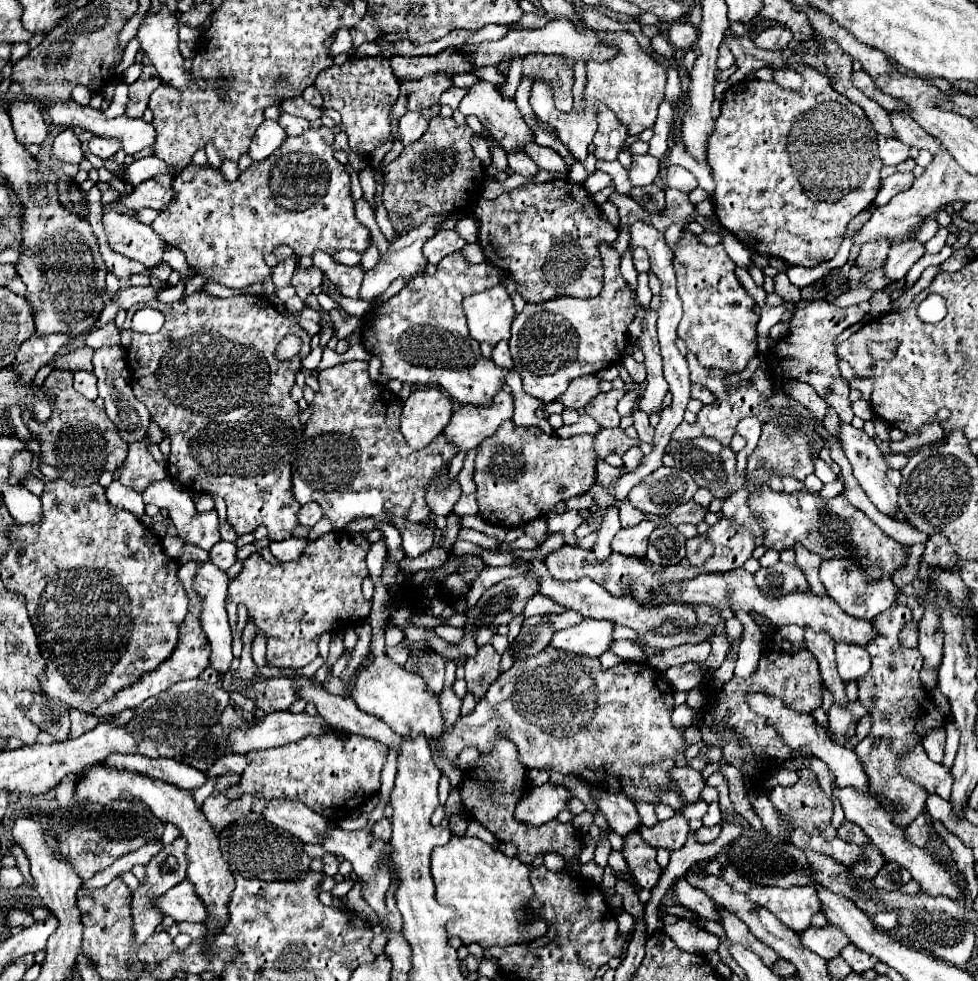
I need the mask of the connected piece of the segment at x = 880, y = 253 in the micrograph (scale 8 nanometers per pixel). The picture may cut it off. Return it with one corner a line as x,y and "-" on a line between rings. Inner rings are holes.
886,241
864,245
864,251
856,257
854,267
862,269
862,271
874,271
874,269
878,269
878,265
882,265
886,261
888,249
890,249
890,245

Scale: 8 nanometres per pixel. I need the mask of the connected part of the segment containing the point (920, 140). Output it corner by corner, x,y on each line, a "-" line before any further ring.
890,113
890,121
892,121
892,127
894,127
894,133
896,133
896,139
910,145
910,147
916,147
916,149
928,149
932,155
936,155
940,149
944,149
944,145
928,135
914,119
910,119
908,115
904,113

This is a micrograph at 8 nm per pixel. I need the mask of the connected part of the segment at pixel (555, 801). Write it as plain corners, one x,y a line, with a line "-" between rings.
552,783
530,787
528,793
516,805
514,817
526,825
546,823
550,819
556,819
556,815
566,809
566,799
570,797
572,795
564,787

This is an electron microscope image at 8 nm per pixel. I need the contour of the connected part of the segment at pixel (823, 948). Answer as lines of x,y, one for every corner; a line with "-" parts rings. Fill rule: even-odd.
824,925
824,927
808,927
806,931
800,933
800,941
804,947
808,947
810,951
814,951
816,955
828,959
834,959
842,953
842,949
846,945
850,945
850,939
846,939
846,935
842,933
840,927
834,925

